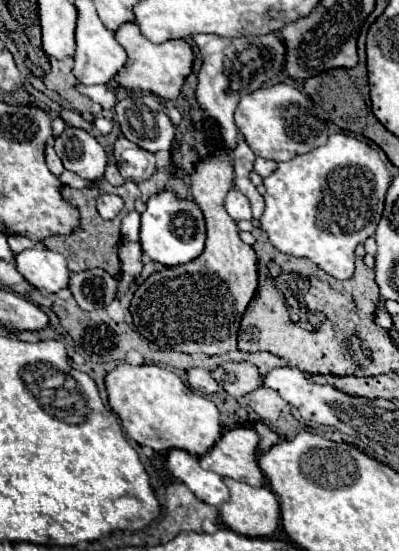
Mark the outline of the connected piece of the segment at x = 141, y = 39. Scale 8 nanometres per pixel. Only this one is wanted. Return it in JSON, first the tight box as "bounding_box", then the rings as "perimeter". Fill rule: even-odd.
{"bounding_box":[114,21,194,99],"perimeter":[[[134,21],[124,23],[114,35],[128,53],[128,63],[124,65],[124,69],[120,73],[116,73],[114,79],[122,87],[128,87],[128,89],[148,91],[162,99],[176,99],[182,89],[184,79],[192,73],[192,65],[194,65],[192,45],[188,45],[184,39],[170,39],[170,41],[156,45],[142,35],[142,31],[138,29],[138,25],[134,25]]]}

